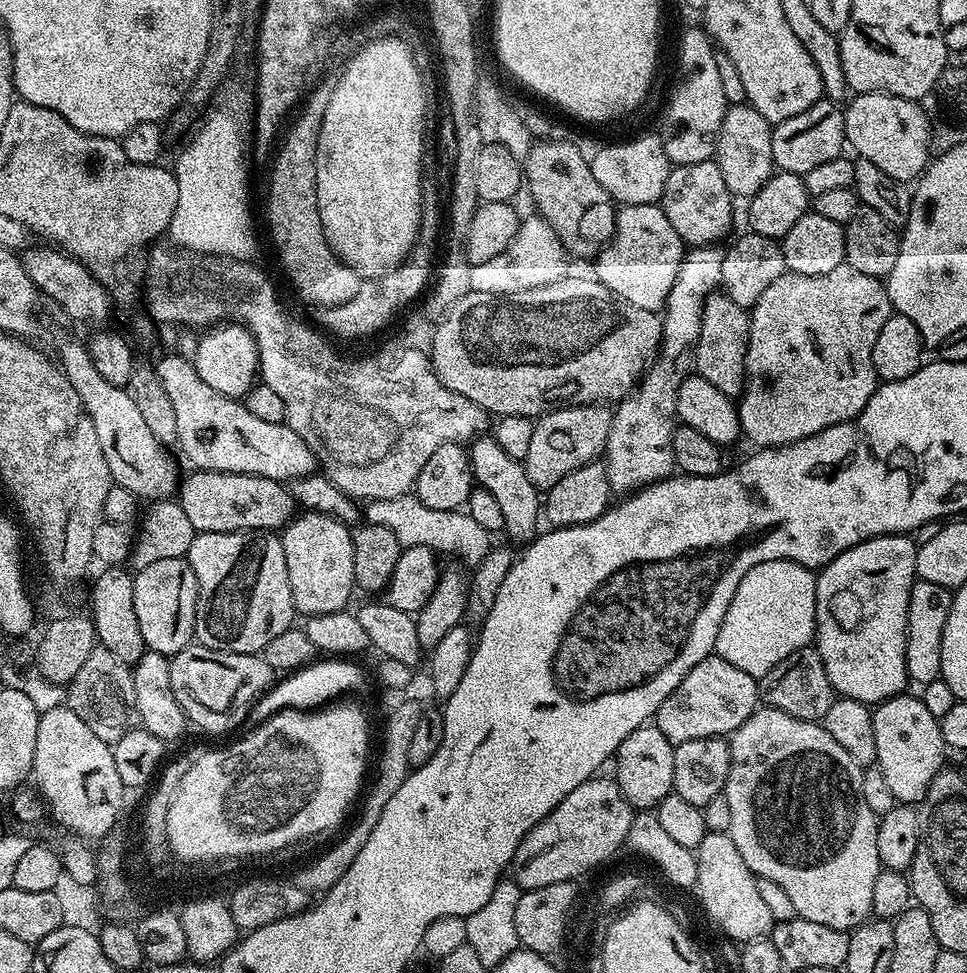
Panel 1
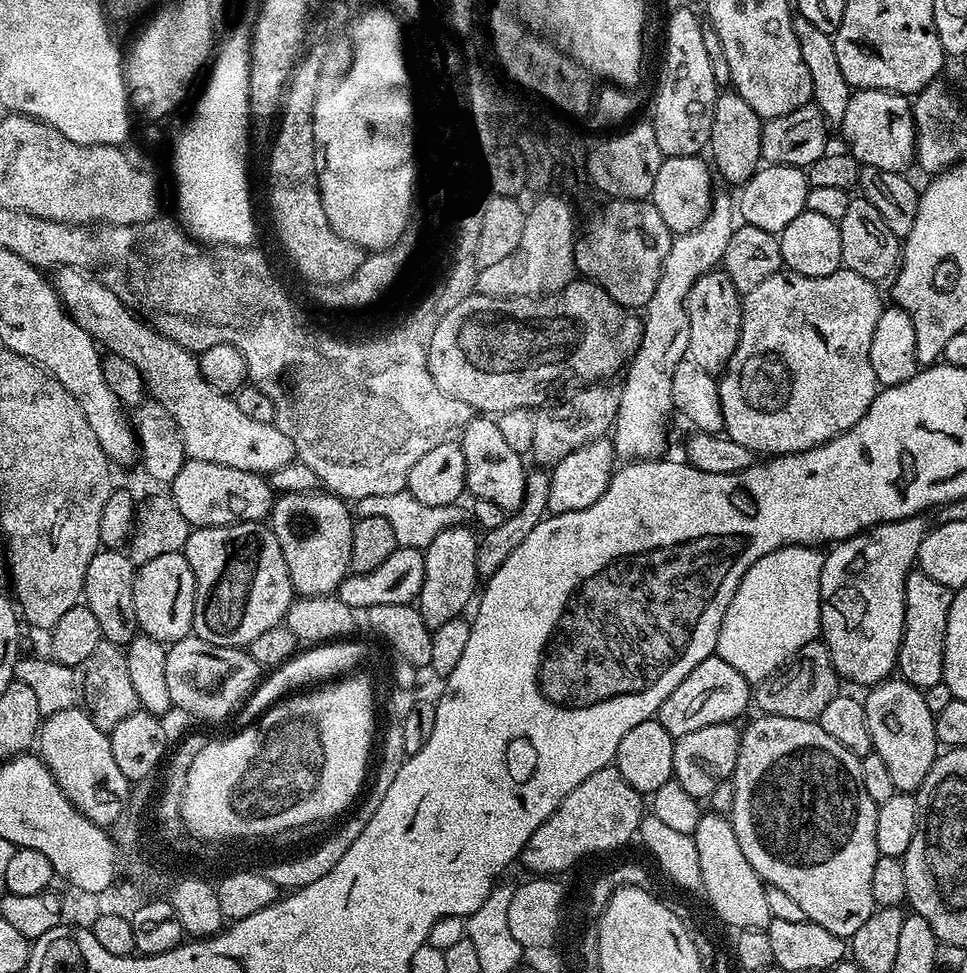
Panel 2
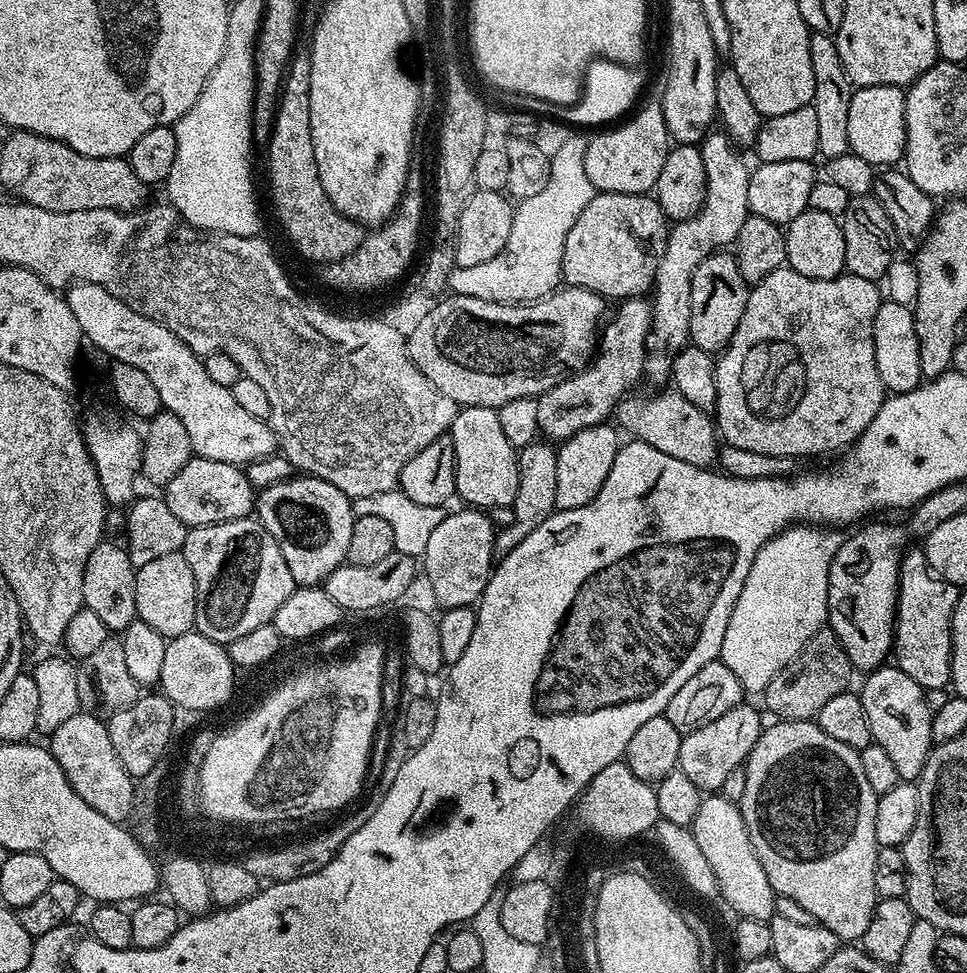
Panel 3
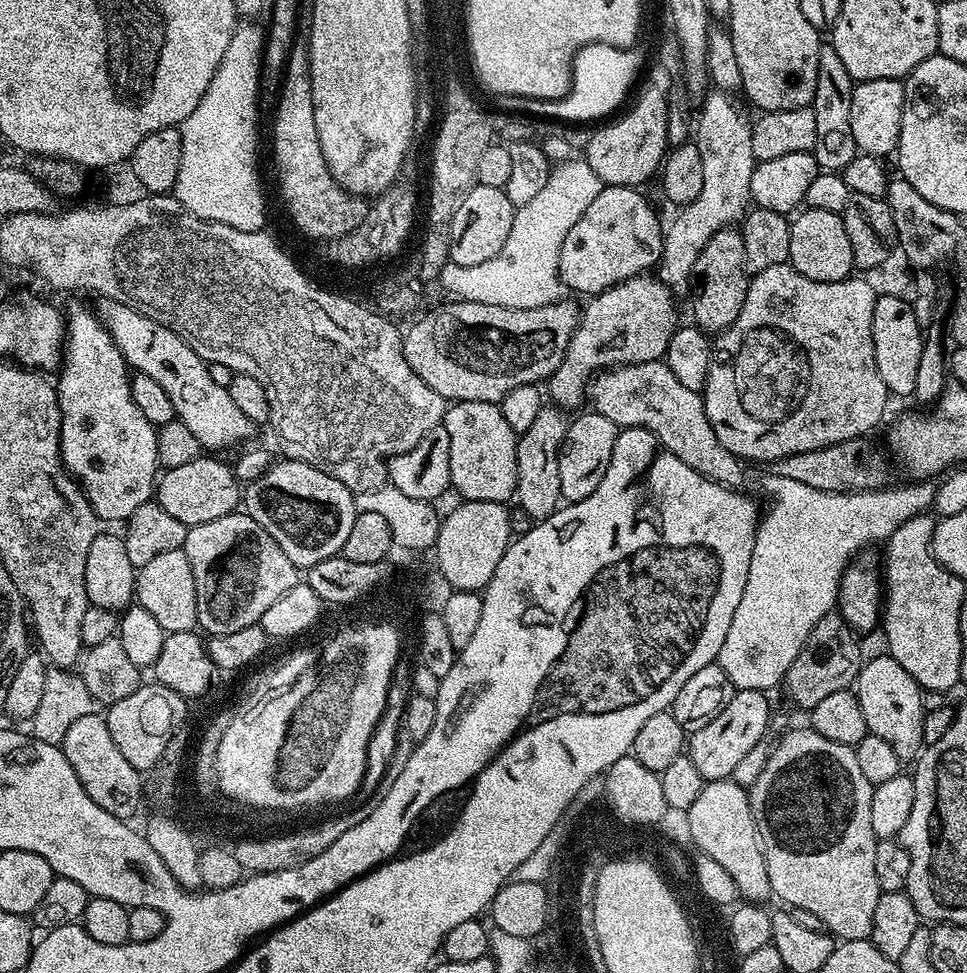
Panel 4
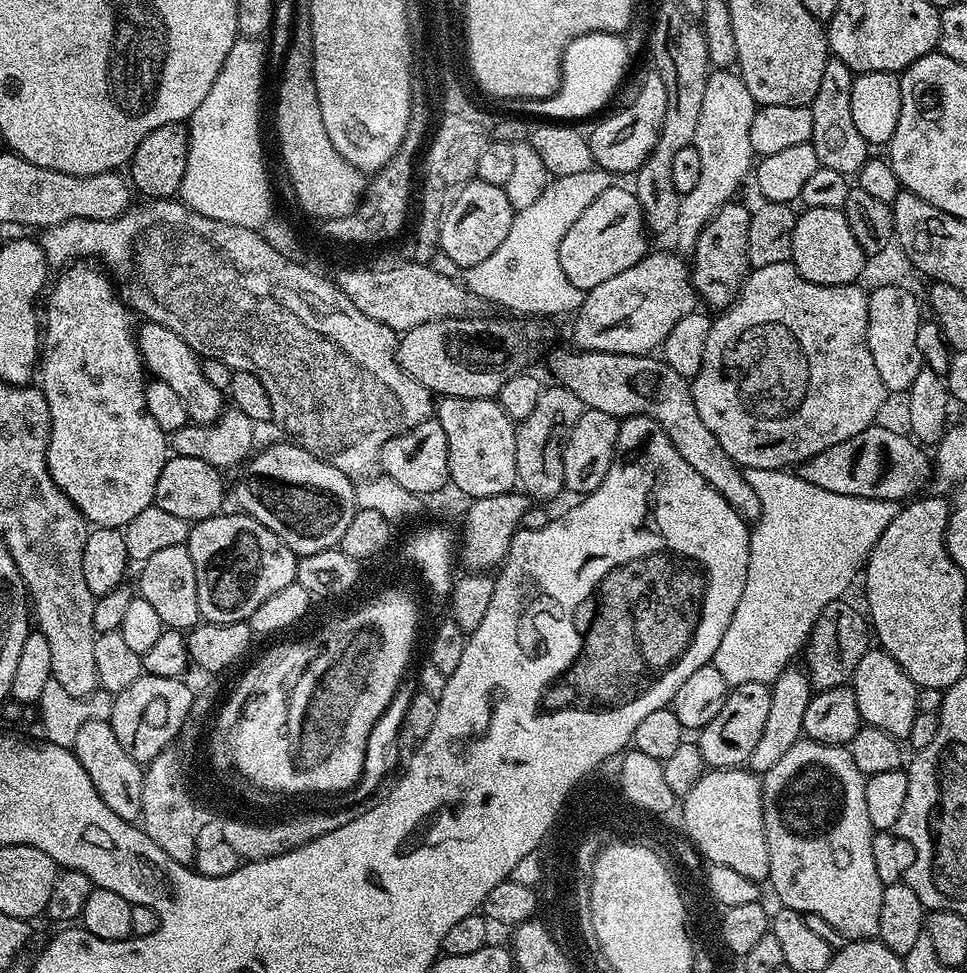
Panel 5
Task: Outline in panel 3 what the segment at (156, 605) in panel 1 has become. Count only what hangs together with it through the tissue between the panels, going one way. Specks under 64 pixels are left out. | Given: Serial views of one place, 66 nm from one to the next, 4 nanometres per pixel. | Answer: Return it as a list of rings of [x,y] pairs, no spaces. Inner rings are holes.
[[[183,551],[165,554],[136,570],[136,614],[166,638],[181,636],[196,627],[196,579]]]

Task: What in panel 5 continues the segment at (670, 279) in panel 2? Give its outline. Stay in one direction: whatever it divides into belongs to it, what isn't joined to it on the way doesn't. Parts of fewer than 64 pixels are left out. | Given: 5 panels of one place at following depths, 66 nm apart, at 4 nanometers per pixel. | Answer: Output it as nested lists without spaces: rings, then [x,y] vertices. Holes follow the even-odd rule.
[[[709,71],[706,94],[702,94],[702,110],[698,114],[698,130],[695,147],[702,162],[702,175],[698,186],[683,193],[678,206],[678,218],[674,229],[675,247],[681,253],[691,253],[698,242],[698,234],[722,210],[722,206],[733,203],[736,191],[744,179],[749,179],[754,168],[754,153],[750,146],[750,122],[754,122],[757,104],[746,90],[746,82],[735,71]]]

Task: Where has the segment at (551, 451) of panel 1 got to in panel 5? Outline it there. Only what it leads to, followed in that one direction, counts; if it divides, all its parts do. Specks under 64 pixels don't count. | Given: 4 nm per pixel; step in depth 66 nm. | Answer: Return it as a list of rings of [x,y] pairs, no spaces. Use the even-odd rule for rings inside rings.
[[[649,251],[630,270],[587,289],[582,306],[574,314],[571,343],[597,352],[619,352],[622,346],[630,346],[635,356],[655,353],[678,318],[698,308],[689,265],[683,255],[672,252]]]

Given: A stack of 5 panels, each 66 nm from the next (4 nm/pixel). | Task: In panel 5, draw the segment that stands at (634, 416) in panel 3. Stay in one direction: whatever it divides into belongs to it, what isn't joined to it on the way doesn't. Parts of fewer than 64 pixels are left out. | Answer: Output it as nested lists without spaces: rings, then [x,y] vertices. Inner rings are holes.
[[[572,346],[567,347],[556,348],[548,356],[548,368],[552,371],[553,378],[556,379],[553,381],[559,387],[568,388],[573,392],[583,402],[585,408],[602,410],[602,414],[610,414],[617,418],[645,416],[658,422],[658,426],[662,426],[662,430],[666,430],[666,438],[670,438],[670,442],[676,447],[678,454],[682,454],[682,458],[686,458],[686,462],[690,462],[690,466],[694,466],[694,470],[698,470],[698,474],[702,474],[702,478],[706,478],[710,482],[710,486],[714,486],[714,490],[718,490],[718,494],[722,494],[722,498],[726,498],[726,502],[730,502],[730,506],[734,506],[734,510],[743,520],[755,522],[758,519],[760,516],[758,494],[754,494],[750,482],[746,482],[744,469],[732,461],[730,454],[726,454],[726,450],[722,450],[718,438],[714,438],[714,434],[710,434],[706,422],[702,422],[702,418],[698,415],[698,408],[694,406],[689,381],[682,374],[678,374],[678,370],[674,370],[656,354],[635,356],[631,350],[597,352],[595,350],[577,350]]]

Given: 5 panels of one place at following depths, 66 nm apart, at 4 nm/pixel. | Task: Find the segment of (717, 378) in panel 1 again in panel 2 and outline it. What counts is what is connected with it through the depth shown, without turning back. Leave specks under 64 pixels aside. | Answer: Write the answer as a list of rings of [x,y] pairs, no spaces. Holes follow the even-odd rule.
[[[723,270],[707,272],[694,284],[688,295],[688,317],[690,318],[688,356],[707,372],[719,373],[738,350],[744,317],[742,293],[734,286],[727,272]]]

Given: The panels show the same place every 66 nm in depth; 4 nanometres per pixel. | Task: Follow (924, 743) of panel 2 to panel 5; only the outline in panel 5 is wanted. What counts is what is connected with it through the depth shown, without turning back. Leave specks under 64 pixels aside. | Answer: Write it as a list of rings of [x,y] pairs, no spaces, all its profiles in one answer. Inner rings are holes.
[[[876,646],[862,654],[861,661],[854,670],[850,686],[858,698],[860,719],[864,724],[878,726],[886,730],[886,734],[897,738],[907,738],[910,734],[910,726],[917,714],[918,686],[908,677],[906,670],[902,670],[902,666],[898,666],[898,662],[890,658],[888,652]]]

